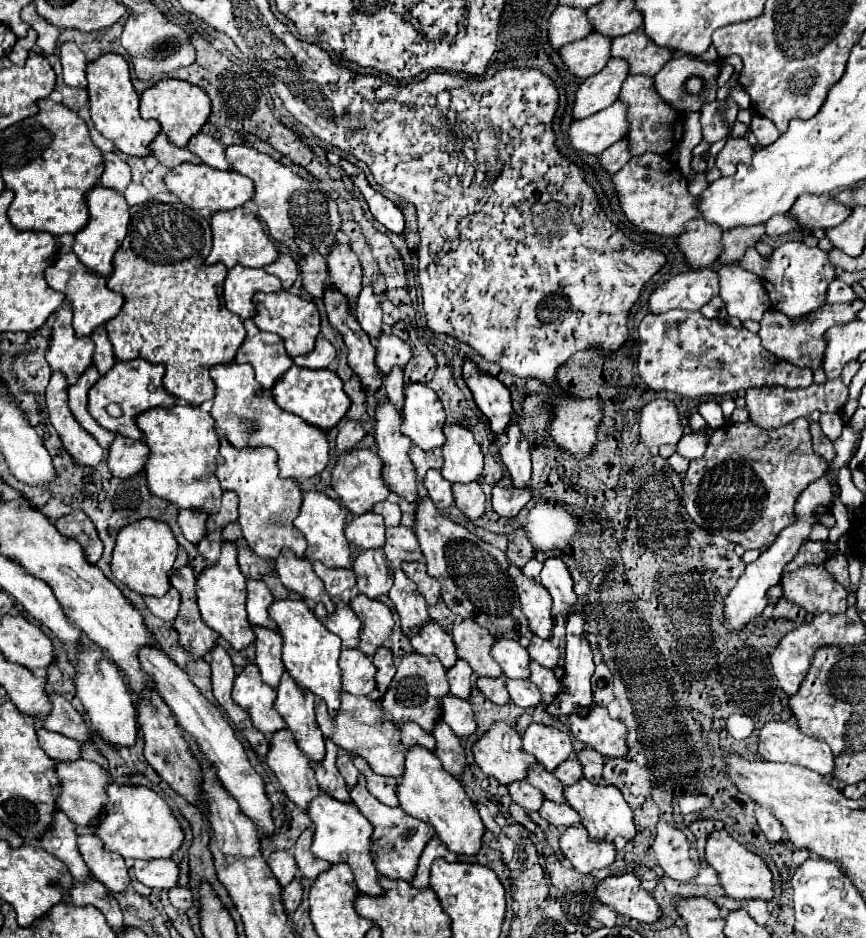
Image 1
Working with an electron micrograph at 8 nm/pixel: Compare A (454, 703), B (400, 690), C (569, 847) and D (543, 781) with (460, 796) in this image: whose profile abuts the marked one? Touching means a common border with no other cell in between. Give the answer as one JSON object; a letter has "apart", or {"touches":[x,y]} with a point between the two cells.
{"A":"apart","B":{"touches":[416,724]},"C":"apart","D":"apart"}

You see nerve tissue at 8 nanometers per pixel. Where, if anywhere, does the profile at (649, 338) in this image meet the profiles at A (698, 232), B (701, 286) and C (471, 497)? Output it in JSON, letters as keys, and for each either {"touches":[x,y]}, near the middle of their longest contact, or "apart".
{"A":"apart","B":{"touches":[674,309]},"C":"apart"}

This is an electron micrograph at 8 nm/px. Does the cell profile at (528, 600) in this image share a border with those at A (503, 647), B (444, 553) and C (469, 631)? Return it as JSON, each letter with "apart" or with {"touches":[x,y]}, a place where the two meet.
{"A":"apart","B":{"touches":[520,607]},"C":"apart"}

